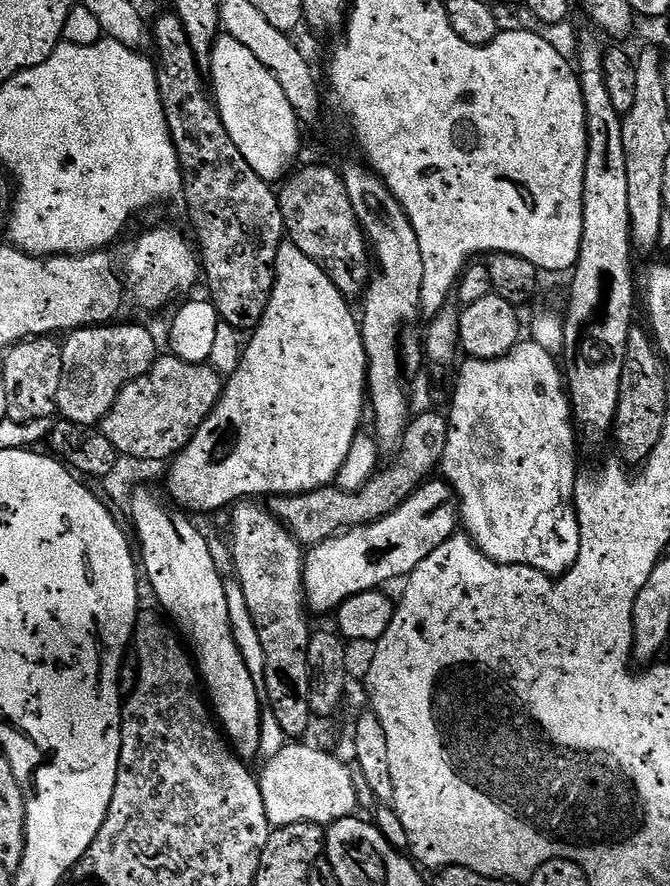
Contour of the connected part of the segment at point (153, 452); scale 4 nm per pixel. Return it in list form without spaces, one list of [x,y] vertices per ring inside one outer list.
[[[171,354],[161,355],[150,371],[142,374],[142,378],[134,378],[134,382],[127,384],[122,394],[118,394],[110,414],[102,422],[103,434],[110,438],[110,442],[121,456],[167,461],[191,442],[202,422],[206,422],[206,418],[220,400],[224,386],[225,381],[211,363],[191,364],[182,362],[182,358]]]

